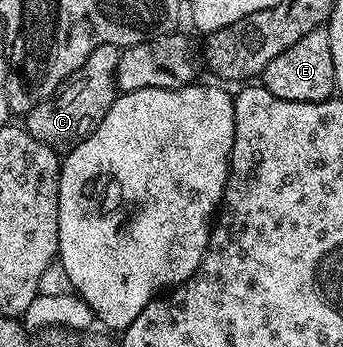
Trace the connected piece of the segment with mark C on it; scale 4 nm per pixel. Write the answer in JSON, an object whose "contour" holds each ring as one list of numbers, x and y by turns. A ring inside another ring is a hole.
{"contour":[[98,45,84,59,80,68,66,80,66,84,54,96,46,101,41,101,32,111,25,114,24,128,40,139,55,151,69,151,75,149,81,141,88,139,92,131,108,115,116,96,114,76,120,49,116,45]]}

